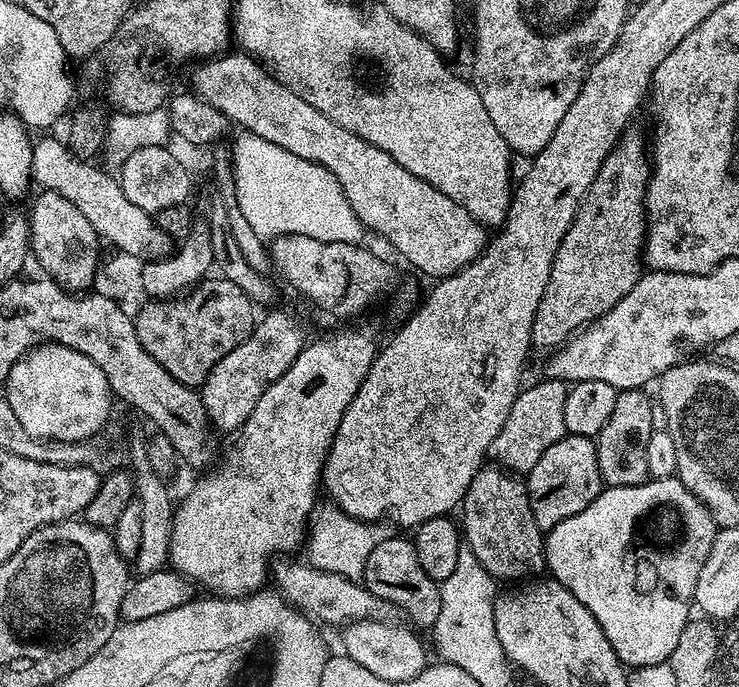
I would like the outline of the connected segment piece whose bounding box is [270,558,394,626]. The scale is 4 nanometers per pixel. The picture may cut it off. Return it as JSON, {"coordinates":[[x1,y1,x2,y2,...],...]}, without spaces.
{"coordinates":[[280,558,271,565,270,576,273,581,276,579,275,591,296,611,304,613,313,622,325,620,328,624,347,626,354,620,387,621,391,617,388,615,393,615,394,612,391,604,378,598,364,587,363,583,348,579,342,574,328,573,315,564,307,562,295,564,292,558]]}

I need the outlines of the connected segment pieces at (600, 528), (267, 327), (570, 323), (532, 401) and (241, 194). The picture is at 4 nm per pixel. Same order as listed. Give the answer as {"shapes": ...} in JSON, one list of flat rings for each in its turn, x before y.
{"shapes":[[[667,476,661,480,649,478,638,486,605,487,594,498,594,502,586,506,586,510,578,510,574,518,566,518,566,522,558,522,558,526,547,529,544,537,544,562,551,579,557,580,562,587,570,590,570,594,574,594,574,598,578,598,578,602,582,602,586,610,594,614,594,618,602,626,602,634,606,634,614,654,618,654,620,663,635,670,655,664,666,664,670,654,674,654,674,646,678,646,678,634,682,634,690,619,688,604,690,608,693,603,692,595,698,586,698,574,702,574,702,562,706,562,710,554,710,546,717,531,718,525,714,522,710,510,676,476]],[[272,312,265,320,263,317,246,342,234,346,234,350,230,350,230,354,226,354,226,358,222,358,204,379,199,394,208,411,209,425,220,432,235,433,240,429,246,418,250,418,250,410,258,406,258,398,262,398,262,394,290,370,305,343,304,328,290,313]],[[625,135,612,153,604,159,598,170,596,180,580,203,576,217,570,222,558,250,554,254,554,266,550,266,550,282,546,294,536,311,532,323,532,348,555,350,571,340,581,328,593,324,602,314,614,310,630,290,634,290,642,275,642,253,644,250,644,230,646,213,644,211,644,190,648,187,650,175,650,156,646,144,636,136]],[[543,379,529,388,527,385,516,395,514,406,510,406,510,414,490,449,491,459,496,459,493,461,499,467,513,474,527,474,546,449,566,434,564,403,569,385,562,380]],[[241,131,239,135,236,145,230,148,232,169,236,175,236,197,243,216,250,221,250,226,254,226,261,238,302,234,318,242,360,244,363,241,366,229,354,214,338,178,334,178,330,170,298,154,290,154,290,150,282,150,282,146,274,146,274,142,266,142,266,138,258,138,253,132]]]}

